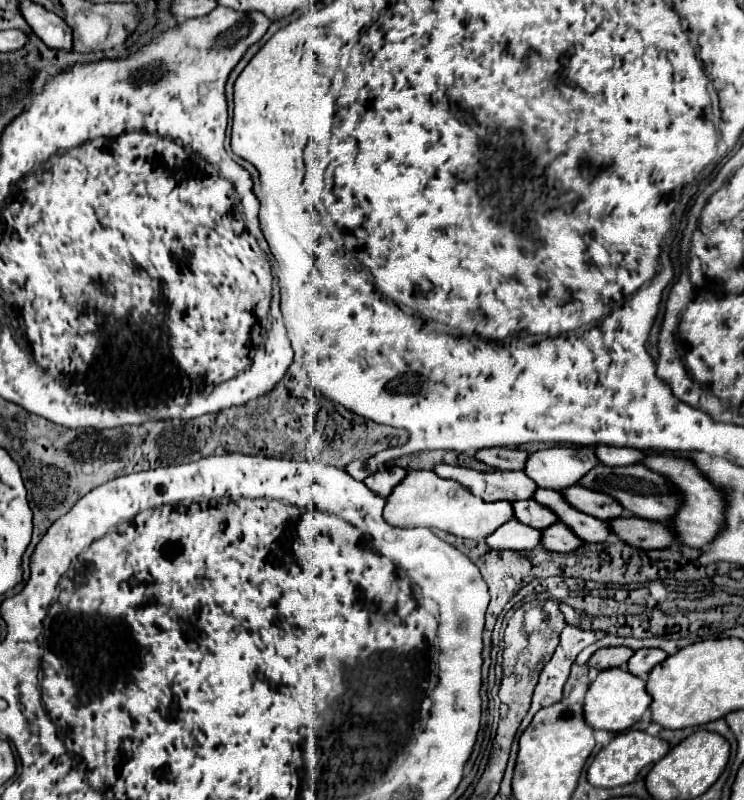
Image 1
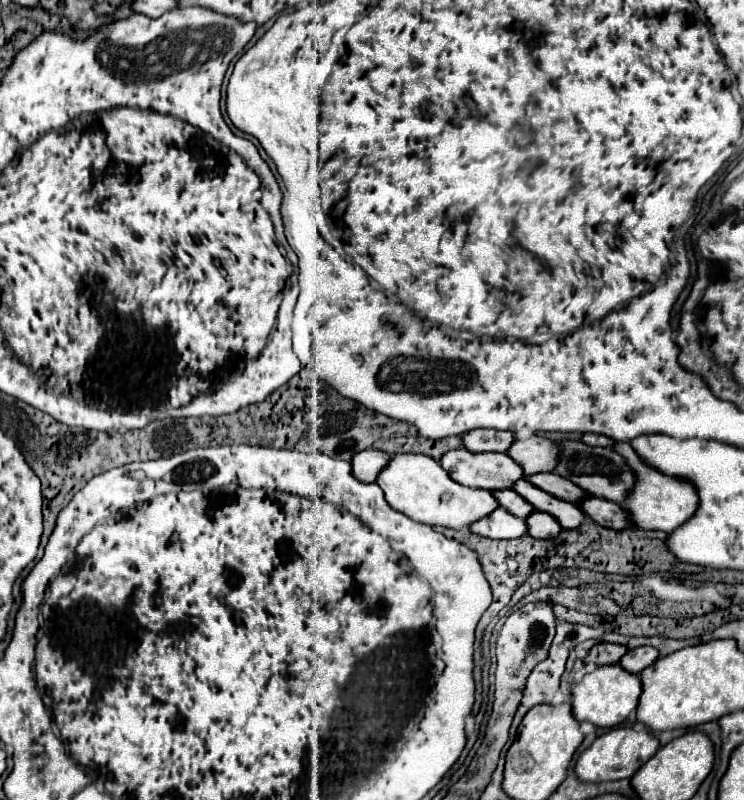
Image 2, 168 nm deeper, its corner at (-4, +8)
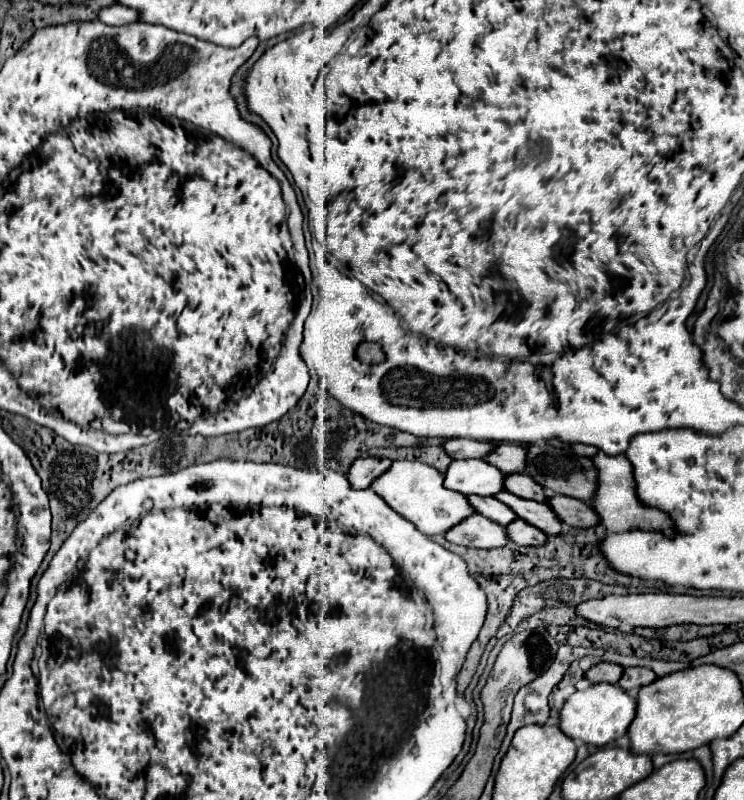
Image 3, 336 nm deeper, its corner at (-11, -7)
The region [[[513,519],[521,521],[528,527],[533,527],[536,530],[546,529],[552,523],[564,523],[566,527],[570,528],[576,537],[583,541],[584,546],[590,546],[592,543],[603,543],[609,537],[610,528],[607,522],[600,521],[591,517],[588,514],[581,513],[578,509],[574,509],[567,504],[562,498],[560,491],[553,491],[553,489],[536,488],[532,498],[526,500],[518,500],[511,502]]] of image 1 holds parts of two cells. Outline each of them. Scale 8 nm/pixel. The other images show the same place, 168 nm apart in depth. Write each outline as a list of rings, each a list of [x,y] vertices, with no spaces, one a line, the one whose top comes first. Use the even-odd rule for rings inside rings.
[[[536,488],[531,499],[551,509],[552,513],[556,515],[557,522],[564,523],[566,527],[570,528],[570,531],[583,541],[584,546],[590,546],[592,543],[603,543],[612,533],[607,522],[581,513],[578,509],[567,504],[560,491]]]
[[[534,499],[518,500],[511,502],[513,519],[521,521],[528,527],[536,530],[546,529],[557,522],[556,515],[551,509],[534,501]]]

